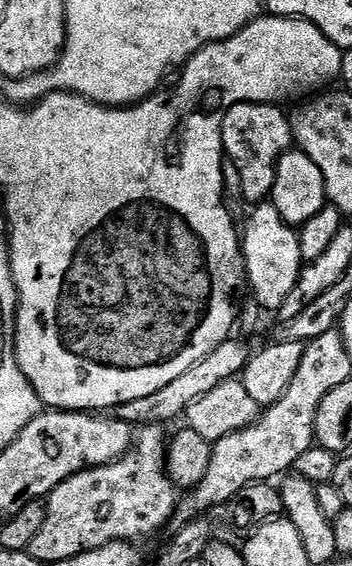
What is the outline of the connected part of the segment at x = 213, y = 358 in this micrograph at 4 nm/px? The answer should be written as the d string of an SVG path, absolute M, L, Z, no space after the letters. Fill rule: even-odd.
M230 340L219 344L213 352L207 352L203 360L191 364L183 376L171 380L167 388L159 388L159 392L151 392L151 396L143 396L143 400L131 400L127 404L116 407L115 416L119 420L130 424L166 424L172 418L180 419L185 409L191 405L199 396L205 396L221 382L228 382L236 379L241 371L245 369L245 363L251 357L251 350L248 350L241 342Z

